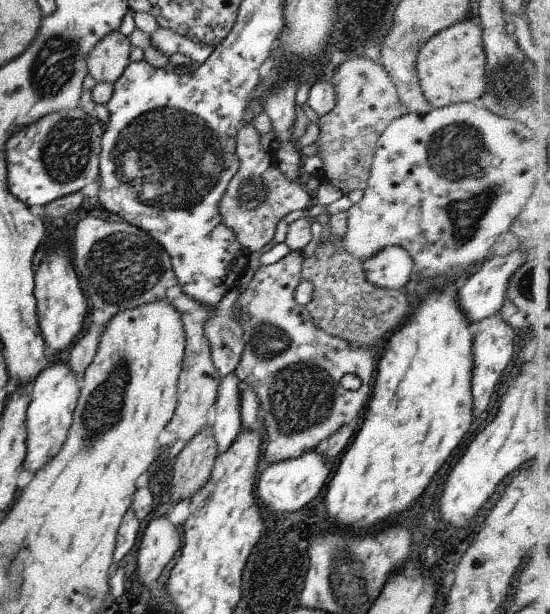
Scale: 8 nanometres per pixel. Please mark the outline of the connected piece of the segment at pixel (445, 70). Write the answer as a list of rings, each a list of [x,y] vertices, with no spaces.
[[[467,16],[433,34],[418,49],[414,68],[422,94],[432,109],[478,100],[485,89],[485,54],[479,24]]]

